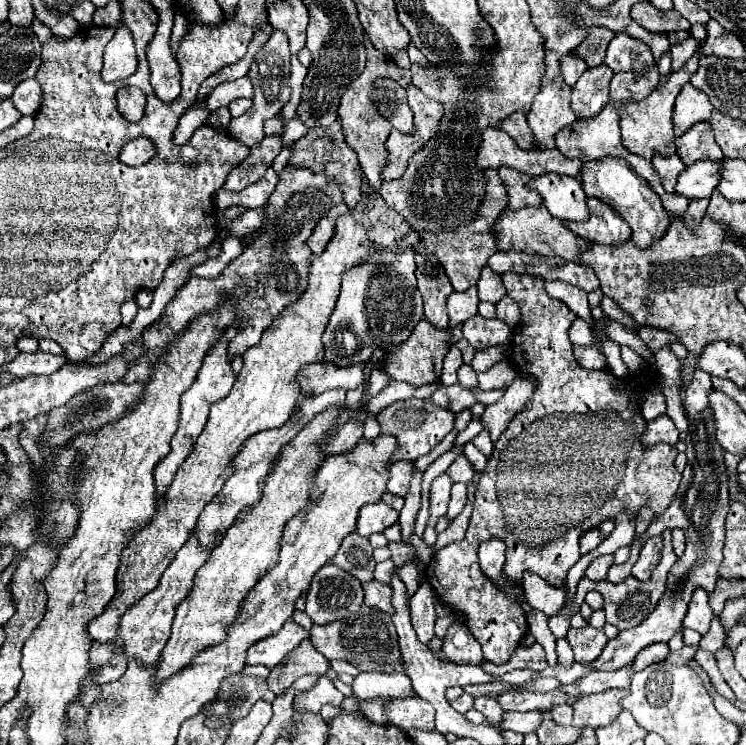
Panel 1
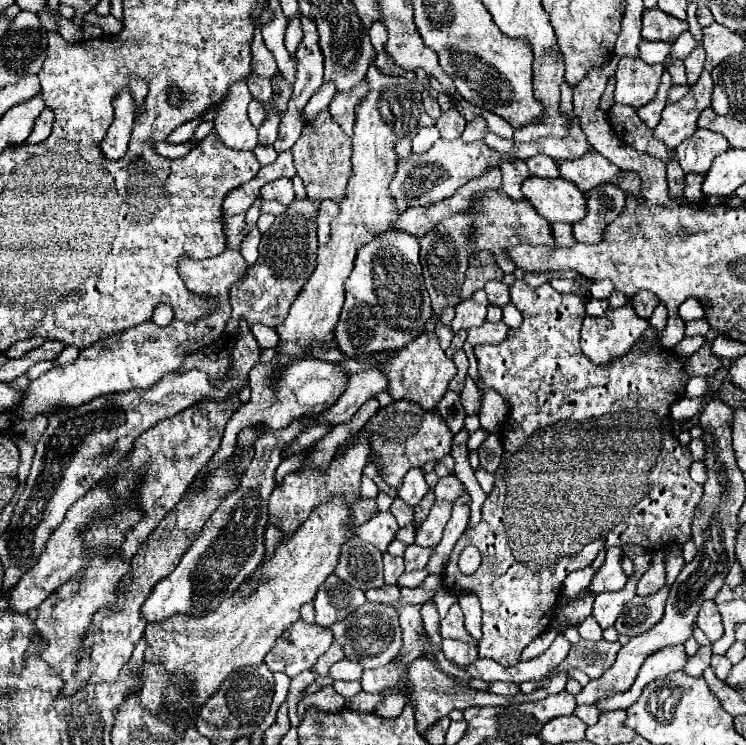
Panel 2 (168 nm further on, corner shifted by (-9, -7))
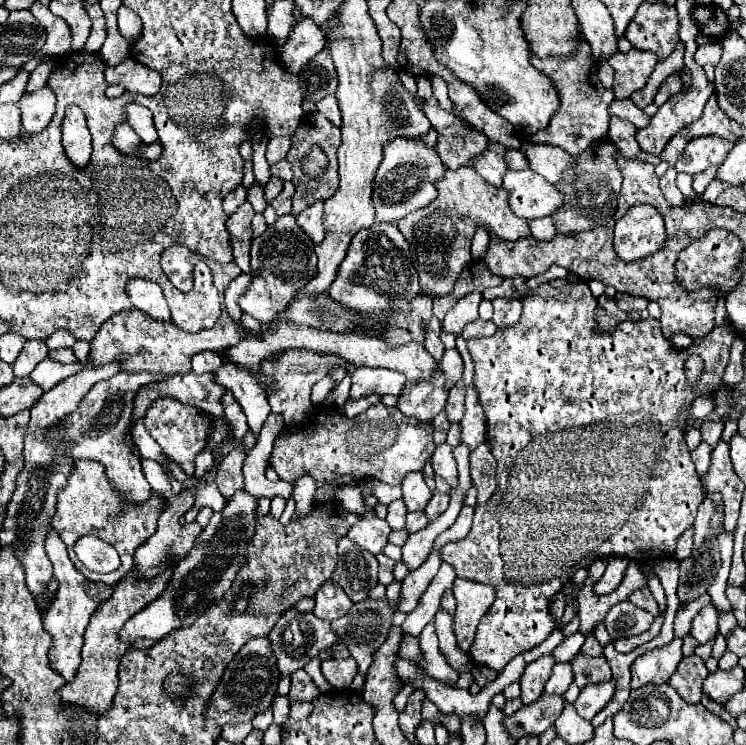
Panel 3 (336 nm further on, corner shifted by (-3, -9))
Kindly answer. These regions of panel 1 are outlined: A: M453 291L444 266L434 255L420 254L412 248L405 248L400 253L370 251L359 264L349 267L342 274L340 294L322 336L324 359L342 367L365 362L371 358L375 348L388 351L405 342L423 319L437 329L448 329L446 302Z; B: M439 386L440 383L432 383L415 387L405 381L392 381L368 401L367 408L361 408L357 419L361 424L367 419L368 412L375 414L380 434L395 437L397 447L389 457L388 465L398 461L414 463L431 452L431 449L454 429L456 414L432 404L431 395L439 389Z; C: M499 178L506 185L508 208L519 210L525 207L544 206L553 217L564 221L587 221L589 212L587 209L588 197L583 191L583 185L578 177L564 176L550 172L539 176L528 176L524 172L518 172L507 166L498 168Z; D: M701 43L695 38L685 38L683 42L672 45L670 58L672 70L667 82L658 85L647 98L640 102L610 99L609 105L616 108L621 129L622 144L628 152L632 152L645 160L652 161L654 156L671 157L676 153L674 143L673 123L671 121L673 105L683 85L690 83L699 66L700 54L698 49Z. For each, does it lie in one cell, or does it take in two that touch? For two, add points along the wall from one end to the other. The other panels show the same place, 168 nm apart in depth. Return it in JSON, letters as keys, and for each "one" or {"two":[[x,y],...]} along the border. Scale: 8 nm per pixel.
{"A":{"two":[[416,252],[413,256],[415,261],[414,274],[416,288],[423,304],[424,318]]},"B":{"two":[[430,399],[428,397],[398,399],[384,407],[376,415]]},"C":{"two":[[532,177],[526,185],[538,194],[542,204]]},"D":{"two":[[697,53],[682,67],[671,73]]}}

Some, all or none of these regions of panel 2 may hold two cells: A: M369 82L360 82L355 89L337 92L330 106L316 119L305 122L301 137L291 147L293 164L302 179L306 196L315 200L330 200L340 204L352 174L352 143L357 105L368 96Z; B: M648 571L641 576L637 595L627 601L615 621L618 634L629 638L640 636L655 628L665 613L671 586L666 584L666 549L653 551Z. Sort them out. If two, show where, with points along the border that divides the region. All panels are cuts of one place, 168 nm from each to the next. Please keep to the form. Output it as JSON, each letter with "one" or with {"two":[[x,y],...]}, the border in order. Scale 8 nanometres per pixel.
{"A":{"two":[[328,109],[333,120],[350,138]]},"B":{"two":[[665,584],[651,594],[637,595]]}}

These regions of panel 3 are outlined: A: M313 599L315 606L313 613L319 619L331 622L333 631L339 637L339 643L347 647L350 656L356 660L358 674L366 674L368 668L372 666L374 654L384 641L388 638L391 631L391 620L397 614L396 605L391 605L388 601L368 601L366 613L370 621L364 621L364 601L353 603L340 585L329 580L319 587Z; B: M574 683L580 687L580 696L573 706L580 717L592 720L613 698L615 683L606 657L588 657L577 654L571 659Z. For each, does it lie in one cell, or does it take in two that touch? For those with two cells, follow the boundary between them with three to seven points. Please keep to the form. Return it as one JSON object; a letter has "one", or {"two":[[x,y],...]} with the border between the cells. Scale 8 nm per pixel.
{"A":{"two":[[353,603],[345,613],[330,621]]},"B":{"two":[[611,680],[587,684],[581,690]]}}

